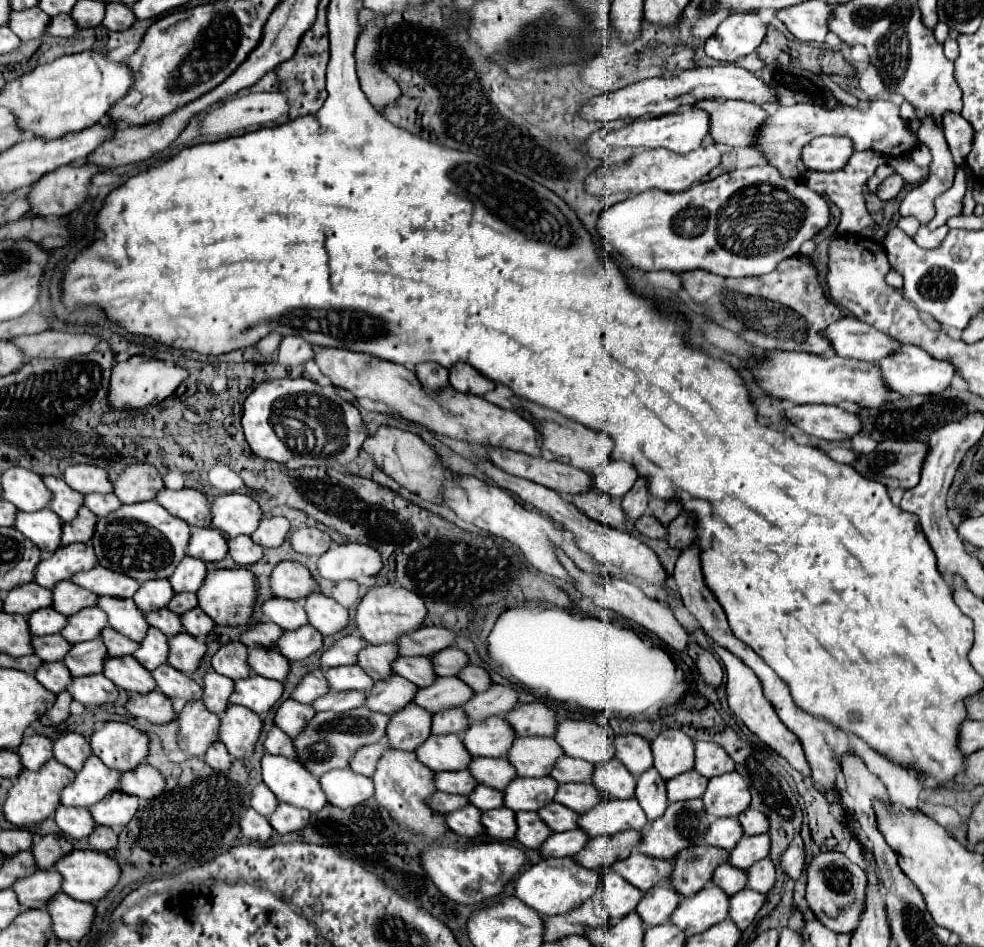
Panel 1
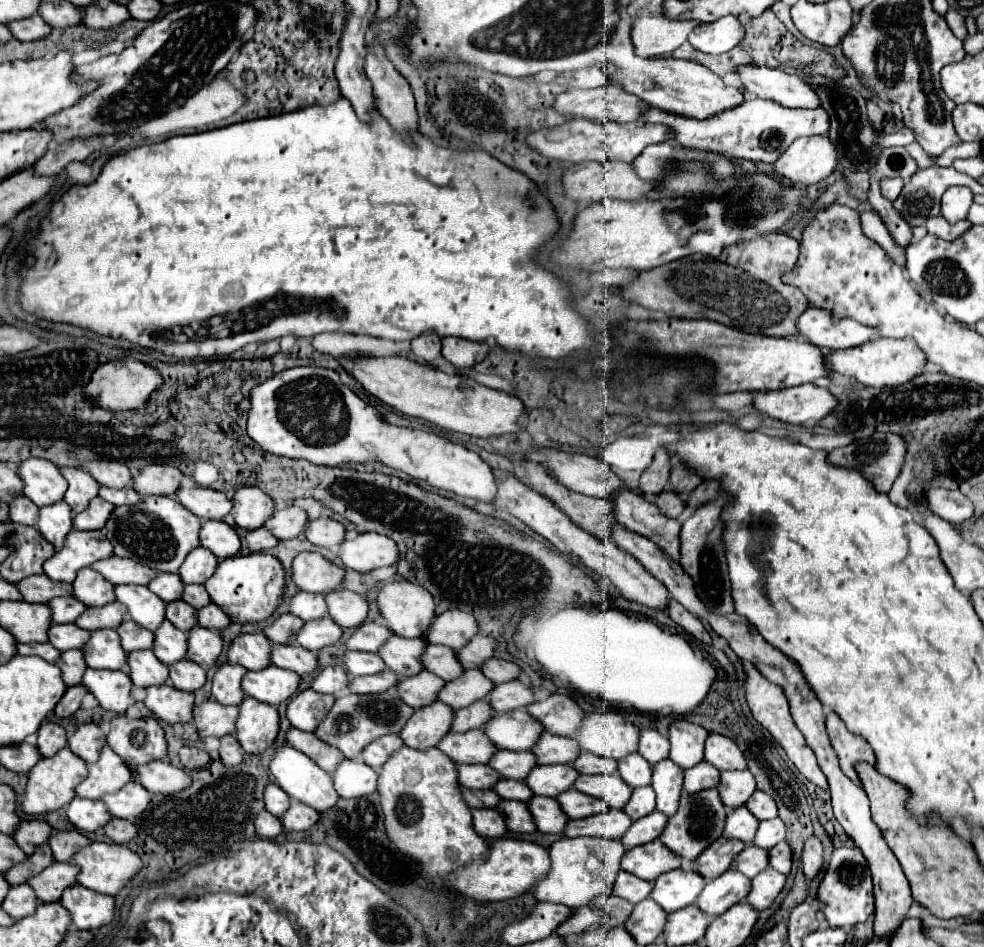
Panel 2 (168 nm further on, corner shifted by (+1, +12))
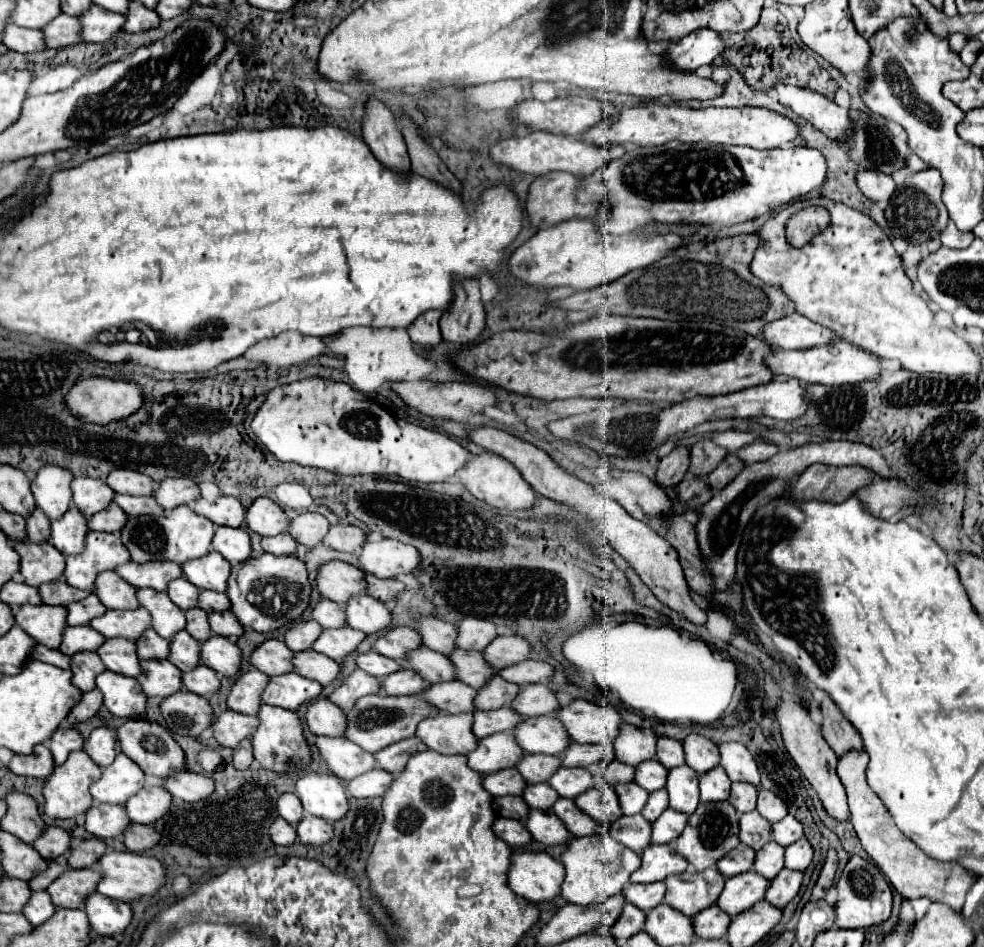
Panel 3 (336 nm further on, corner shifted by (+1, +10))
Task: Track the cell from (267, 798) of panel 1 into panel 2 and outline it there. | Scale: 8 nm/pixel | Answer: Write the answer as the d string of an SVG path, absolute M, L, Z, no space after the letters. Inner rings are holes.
M267 785L265 789L265 809L277 817L281 817L289 809L291 797L279 785Z

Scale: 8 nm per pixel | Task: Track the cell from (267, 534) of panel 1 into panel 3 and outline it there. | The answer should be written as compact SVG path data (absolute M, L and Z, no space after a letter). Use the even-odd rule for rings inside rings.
M305 511L305 513L297 513L291 517L289 521L289 529L287 533L297 541L297 543L303 543L303 545L319 545L323 535L329 531L329 521L319 515L319 513L311 513L311 511Z

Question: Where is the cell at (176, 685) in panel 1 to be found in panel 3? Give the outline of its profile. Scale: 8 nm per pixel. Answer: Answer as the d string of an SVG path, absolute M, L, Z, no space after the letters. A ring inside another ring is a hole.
M197 665L195 669L183 673L183 687L191 693L197 693L197 695L211 695L219 689L219 677L213 669L205 667L205 665Z

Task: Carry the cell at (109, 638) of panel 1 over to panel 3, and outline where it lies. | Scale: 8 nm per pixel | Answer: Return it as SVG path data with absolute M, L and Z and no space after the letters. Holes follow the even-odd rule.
M147 629L139 639L135 639L135 643L139 659L167 659L169 655L169 639L159 637L151 629Z

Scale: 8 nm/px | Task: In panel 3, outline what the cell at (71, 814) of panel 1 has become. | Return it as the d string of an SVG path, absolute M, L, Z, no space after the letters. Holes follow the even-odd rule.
M93 803L91 809L85 813L85 829L99 837L119 837L123 829L129 825L127 813L123 805L109 805L109 803Z

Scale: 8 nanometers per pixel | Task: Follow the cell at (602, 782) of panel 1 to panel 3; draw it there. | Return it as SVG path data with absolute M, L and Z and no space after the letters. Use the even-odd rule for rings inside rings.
M647 759L635 767L635 779L633 781L639 783L639 787L645 787L645 791L661 789L667 781L667 769L659 761Z

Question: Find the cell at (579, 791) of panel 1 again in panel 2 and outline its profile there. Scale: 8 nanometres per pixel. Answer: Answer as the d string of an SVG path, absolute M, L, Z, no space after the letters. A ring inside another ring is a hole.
M615 773L615 775L581 775L573 785L585 795L603 799L611 809L623 809L633 793L633 789Z

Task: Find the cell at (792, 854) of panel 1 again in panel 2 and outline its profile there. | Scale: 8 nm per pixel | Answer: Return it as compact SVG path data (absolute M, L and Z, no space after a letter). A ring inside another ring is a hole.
M811 837L811 841L807 841L801 853L801 865L809 881L813 881L823 871L823 845L817 837Z

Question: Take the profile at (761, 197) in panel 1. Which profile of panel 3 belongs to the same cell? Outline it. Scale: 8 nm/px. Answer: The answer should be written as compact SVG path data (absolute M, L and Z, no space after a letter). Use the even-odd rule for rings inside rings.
M569 219L561 221L553 227L541 229L529 241L525 241L519 249L513 251L509 259L509 269L517 279L523 279L529 285L539 287L573 287L573 289L591 289L603 283L611 283L633 269L647 267L661 259L663 255L673 253L683 245L683 237L675 233L659 233L657 231L641 231L627 233L621 237L603 235L595 219Z

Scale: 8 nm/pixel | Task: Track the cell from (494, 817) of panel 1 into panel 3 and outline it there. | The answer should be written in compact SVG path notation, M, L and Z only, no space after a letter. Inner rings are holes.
M529 809L525 827L535 841L545 845L557 845L557 843L565 843L573 839L569 831L565 829L565 825L551 811Z

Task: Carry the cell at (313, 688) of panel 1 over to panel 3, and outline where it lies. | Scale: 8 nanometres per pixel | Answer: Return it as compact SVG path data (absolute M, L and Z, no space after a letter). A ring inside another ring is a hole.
M355 669L351 675L345 677L345 681L341 681L327 695L327 699L333 701L335 705L339 705L343 711L349 711L359 697L369 695L369 693L377 693L377 691L379 691L379 681L371 675L367 675L365 671Z

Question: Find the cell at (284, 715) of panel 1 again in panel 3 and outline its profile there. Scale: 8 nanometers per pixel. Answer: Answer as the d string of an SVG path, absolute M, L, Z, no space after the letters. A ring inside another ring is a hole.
M319 697L309 703L305 723L313 735L339 737L345 729L345 715L335 703L325 697Z

